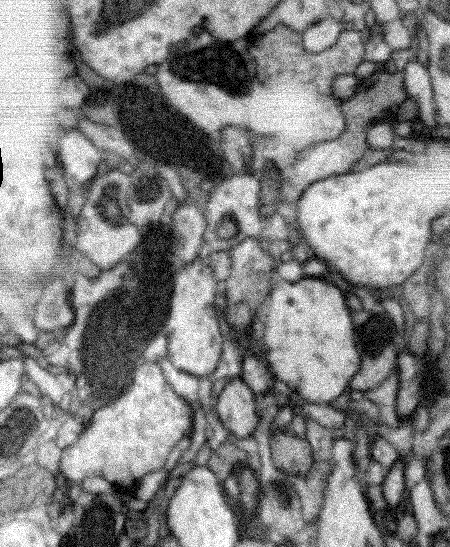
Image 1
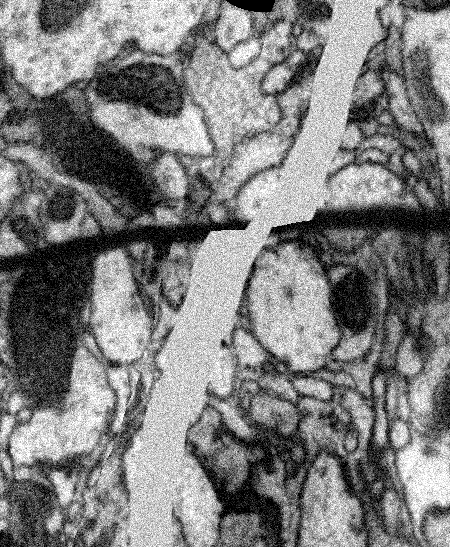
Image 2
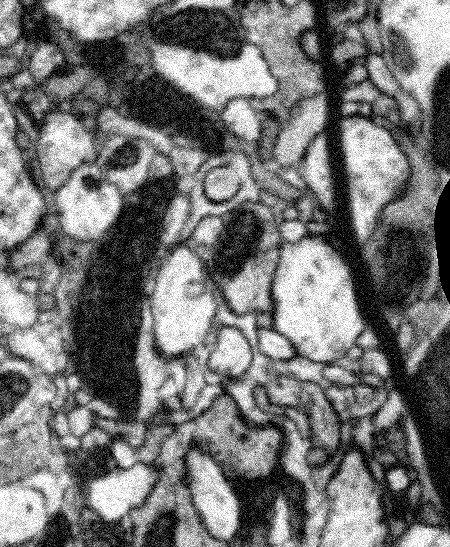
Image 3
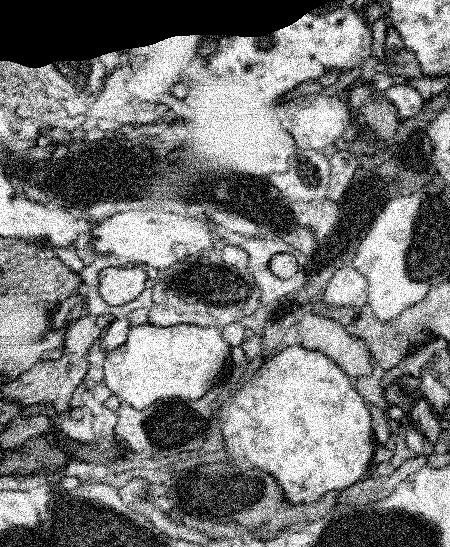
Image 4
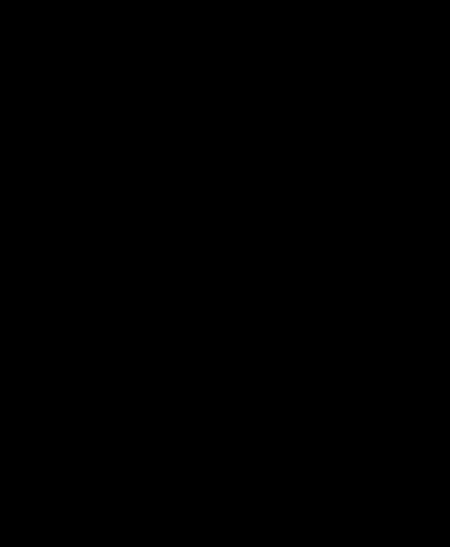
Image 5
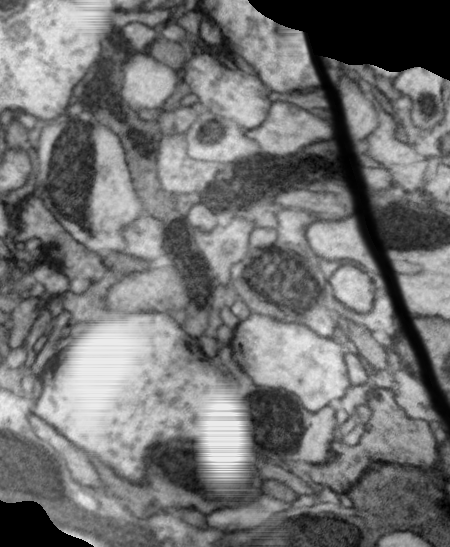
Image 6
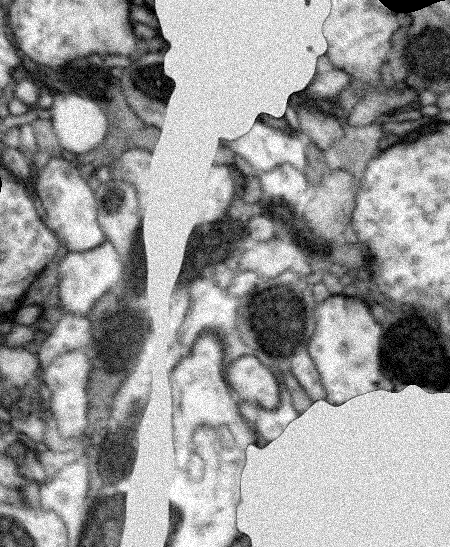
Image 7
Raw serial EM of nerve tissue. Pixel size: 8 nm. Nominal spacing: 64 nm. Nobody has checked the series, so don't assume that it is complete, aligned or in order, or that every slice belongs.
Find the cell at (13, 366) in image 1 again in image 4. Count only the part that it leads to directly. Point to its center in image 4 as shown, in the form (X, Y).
(109, 58)

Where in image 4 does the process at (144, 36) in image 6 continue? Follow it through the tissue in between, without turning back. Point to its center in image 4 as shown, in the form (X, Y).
(405, 98)

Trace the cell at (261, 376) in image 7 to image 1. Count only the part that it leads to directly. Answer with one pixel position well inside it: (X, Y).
(237, 408)

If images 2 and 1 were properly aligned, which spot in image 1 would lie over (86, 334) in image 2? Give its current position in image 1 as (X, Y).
(156, 353)

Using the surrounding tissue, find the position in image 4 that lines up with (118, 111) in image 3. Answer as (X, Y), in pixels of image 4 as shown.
(354, 168)

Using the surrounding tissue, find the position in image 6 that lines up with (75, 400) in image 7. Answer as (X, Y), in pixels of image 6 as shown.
(373, 179)

